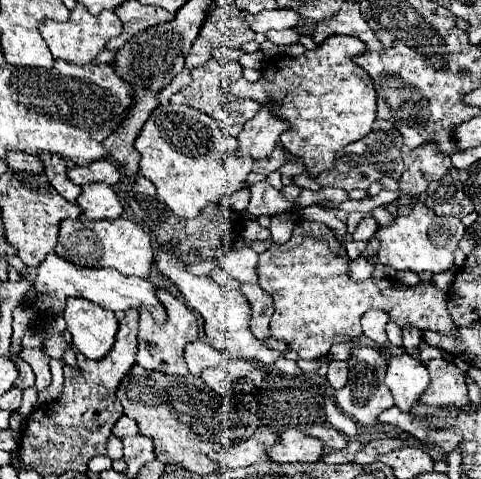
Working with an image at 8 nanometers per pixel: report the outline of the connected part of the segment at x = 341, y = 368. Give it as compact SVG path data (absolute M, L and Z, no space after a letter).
M331 361L327 371L327 383L333 389L341 389L347 383L347 363L345 361Z

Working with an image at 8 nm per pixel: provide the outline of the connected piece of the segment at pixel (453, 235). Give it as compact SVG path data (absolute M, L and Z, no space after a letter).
M415 203L411 213L401 215L399 211L393 211L393 223L383 227L377 225L375 231L375 239L379 241L379 251L375 255L377 263L383 265L391 265L397 271L433 271L433 273L441 273L447 269L453 269L453 251L457 249L459 239L465 233L465 225L457 219L457 217L437 217L433 213L433 209L429 209L423 203Z

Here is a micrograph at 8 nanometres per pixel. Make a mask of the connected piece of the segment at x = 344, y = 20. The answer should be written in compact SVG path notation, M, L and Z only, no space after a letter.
M345 1L337 15L317 21L317 25L311 33L311 37L317 45L321 45L331 35L353 35L353 37L361 39L367 45L367 49L371 49L371 51L383 49L379 39L375 37L375 33L367 27L365 19L361 17L357 1Z

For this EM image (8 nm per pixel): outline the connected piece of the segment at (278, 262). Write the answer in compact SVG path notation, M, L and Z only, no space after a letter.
M299 219L287 243L271 243L269 249L259 255L257 263L259 287L267 291L275 303L275 313L269 323L271 335L287 341L303 359L321 359L329 353L331 345L361 337L359 319L369 309L387 311L389 319L399 327L413 325L421 331L429 329L443 335L455 335L457 327L453 327L453 319L447 311L447 293L433 287L431 281L415 287L373 277L355 283L347 277L347 267L349 257L345 247L323 223Z

